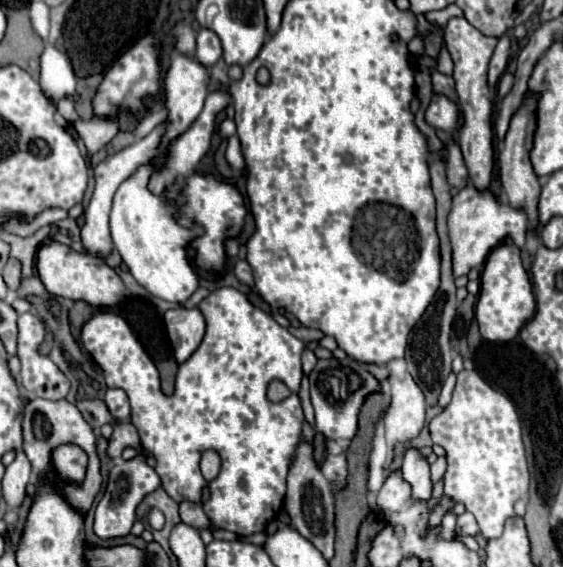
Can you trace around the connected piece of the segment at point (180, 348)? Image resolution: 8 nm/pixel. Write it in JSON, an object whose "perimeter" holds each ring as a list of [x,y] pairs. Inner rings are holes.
{"perimeter":[[[175,308],[163,316],[165,328],[177,362],[185,362],[201,344],[205,334],[205,318],[199,308]]]}

